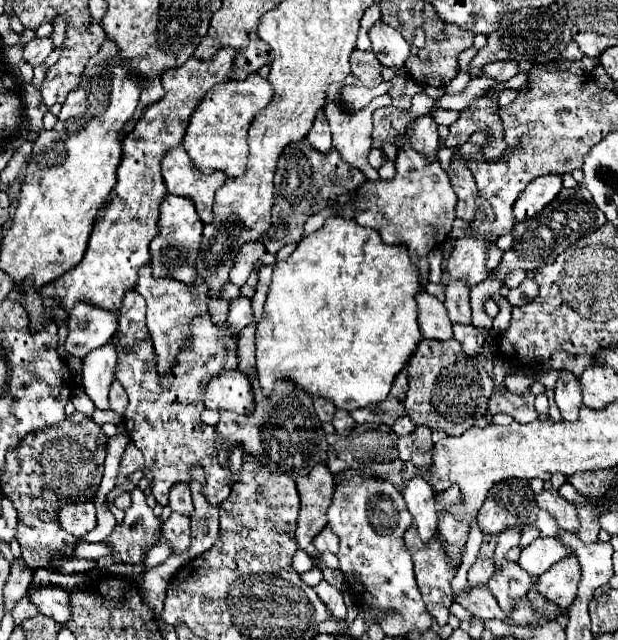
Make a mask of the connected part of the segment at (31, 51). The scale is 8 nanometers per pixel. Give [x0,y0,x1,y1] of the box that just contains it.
[23,37,53,65]

